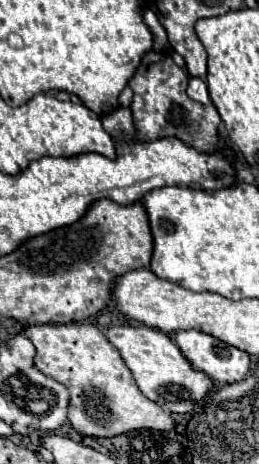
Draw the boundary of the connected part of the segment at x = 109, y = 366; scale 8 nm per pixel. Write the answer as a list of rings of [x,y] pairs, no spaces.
[[[34,324],[22,330],[32,344],[36,346],[36,358],[34,364],[38,370],[54,376],[60,384],[64,384],[70,392],[70,406],[68,406],[68,422],[72,428],[80,434],[86,436],[96,436],[96,438],[112,438],[120,436],[132,430],[172,430],[176,426],[174,418],[170,412],[164,412],[156,402],[146,398],[140,388],[136,386],[132,372],[126,368],[124,360],[120,358],[120,352],[106,340],[100,328],[94,324]]]

